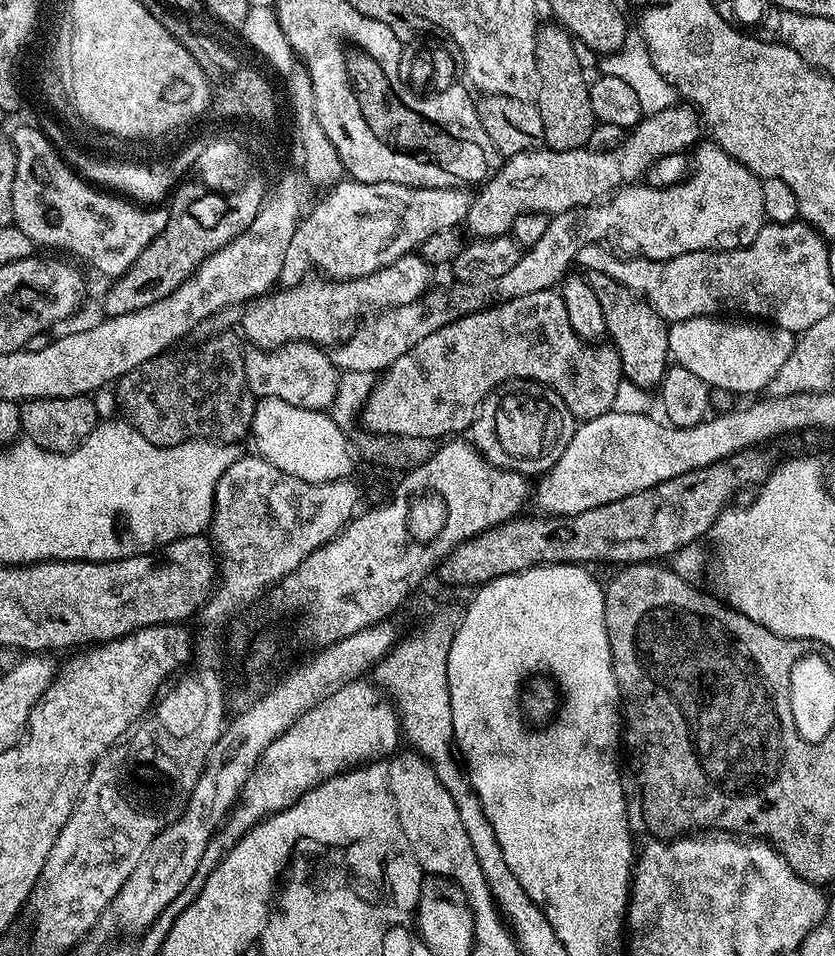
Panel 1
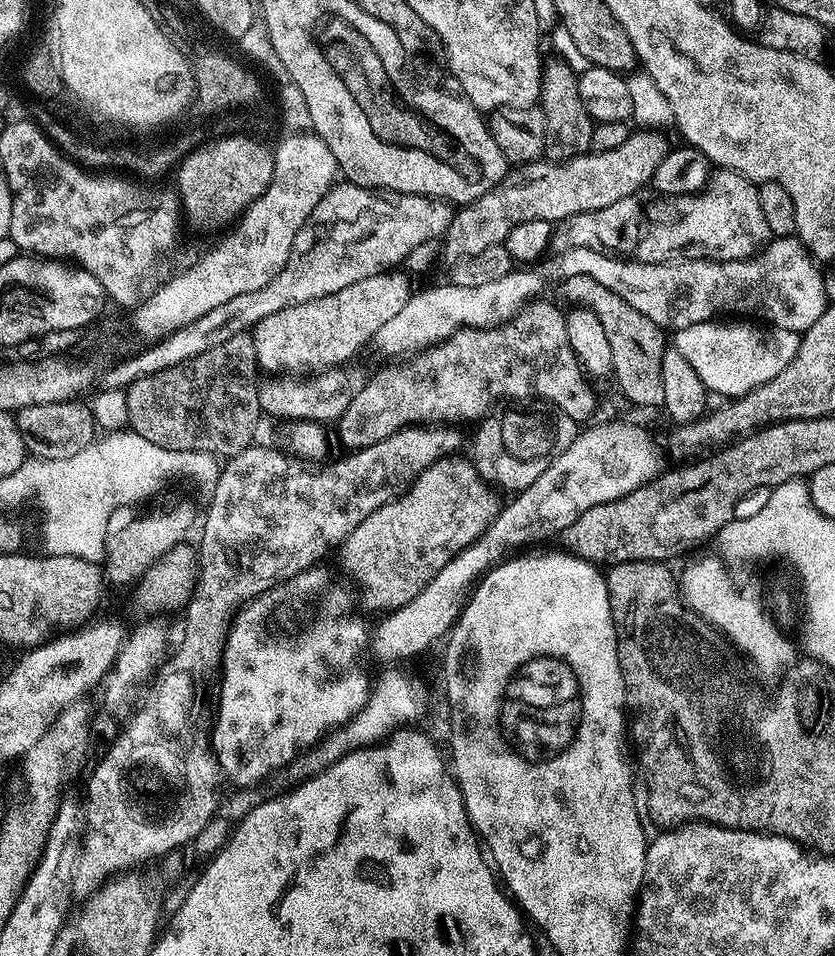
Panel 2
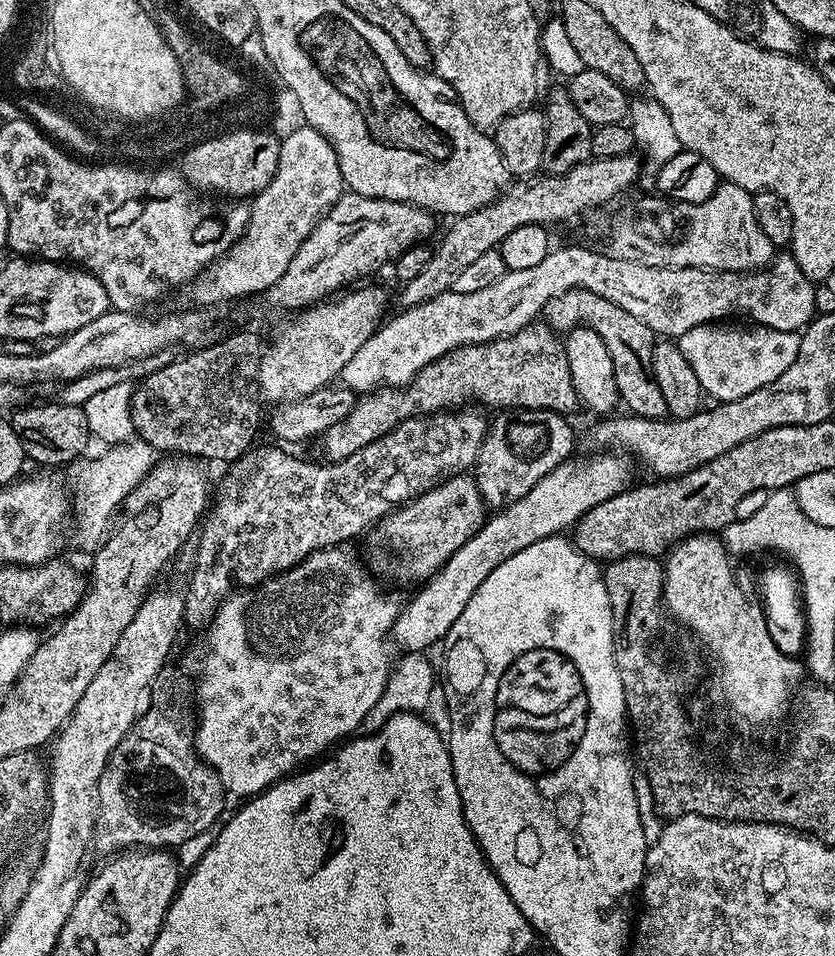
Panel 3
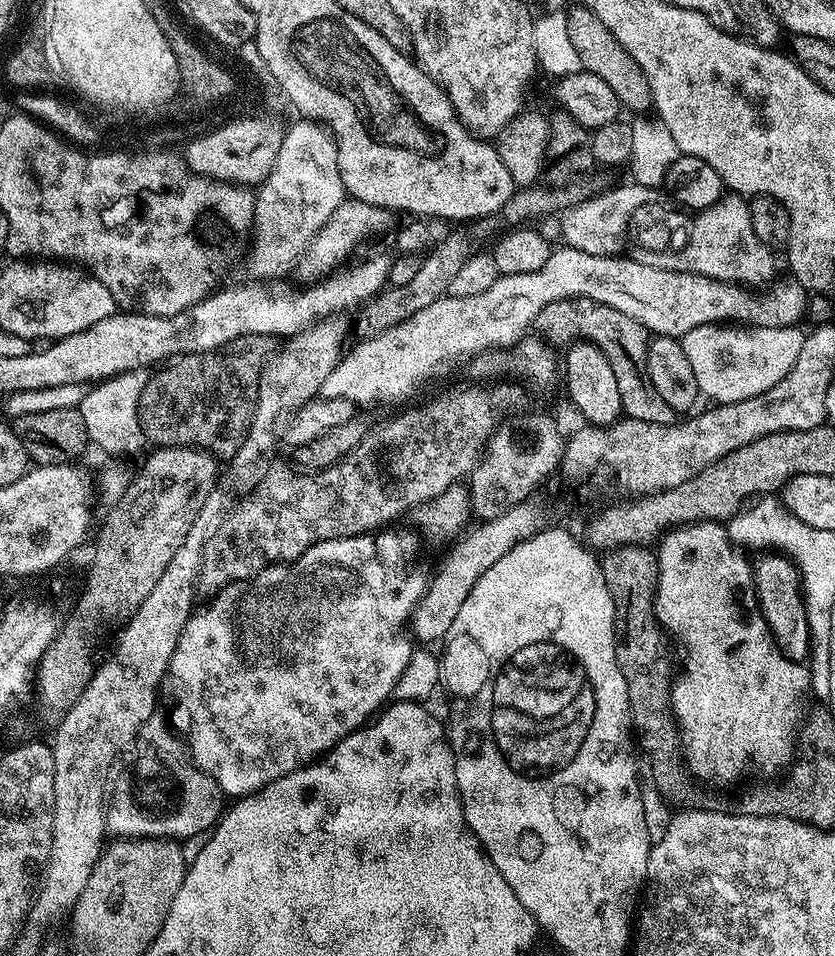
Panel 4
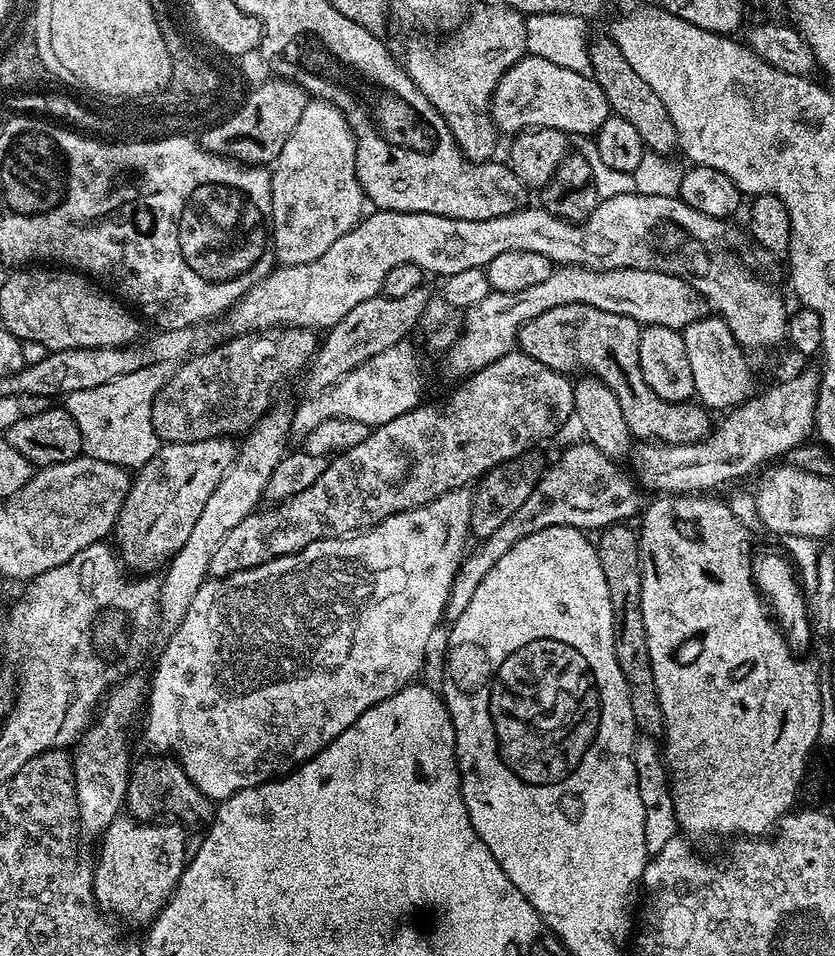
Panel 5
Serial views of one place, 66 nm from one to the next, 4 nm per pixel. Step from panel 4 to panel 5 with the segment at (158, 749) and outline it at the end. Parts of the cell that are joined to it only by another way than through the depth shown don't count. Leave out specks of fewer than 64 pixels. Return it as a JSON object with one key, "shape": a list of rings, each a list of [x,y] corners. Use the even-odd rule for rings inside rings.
{"shape":[[[152,754],[149,760],[142,761],[137,768],[135,765],[134,772],[135,775],[131,777],[128,786],[126,808],[137,820],[156,822],[168,817],[175,818],[184,826],[207,825],[211,821],[214,815],[214,801],[206,794],[202,794],[202,790],[198,790],[194,782],[190,782],[179,760],[168,754]],[[136,772],[140,776],[136,776]]]}

